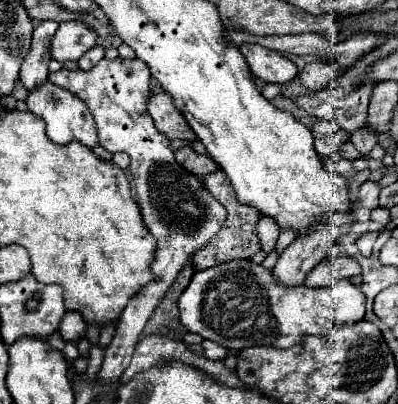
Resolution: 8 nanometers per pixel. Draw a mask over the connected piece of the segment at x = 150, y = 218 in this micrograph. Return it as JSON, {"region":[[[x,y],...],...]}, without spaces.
{"region":[[[123,57],[101,59],[89,71],[59,69],[57,73],[49,73],[49,79],[87,103],[99,131],[99,145],[103,149],[107,149],[109,153],[123,151],[131,157],[129,171],[135,181],[135,193],[137,193],[141,217],[145,227],[157,241],[155,259],[151,263],[153,281],[149,281],[145,287],[139,289],[137,295],[129,299],[127,307],[123,309],[117,321],[115,337],[105,351],[105,361],[101,365],[99,377],[101,381],[109,383],[109,381],[117,381],[119,375],[125,371],[147,319],[151,317],[159,301],[165,297],[167,289],[177,279],[179,271],[191,263],[193,251],[203,249],[223,227],[227,219],[227,211],[207,191],[201,177],[191,175],[187,169],[183,169],[175,161],[169,139],[155,129],[145,103],[151,93],[151,87],[149,87],[151,75],[149,75],[149,67],[141,59],[137,57],[135,59],[123,59]]]}

